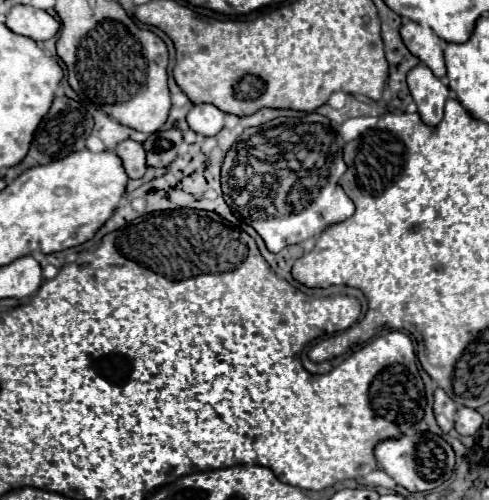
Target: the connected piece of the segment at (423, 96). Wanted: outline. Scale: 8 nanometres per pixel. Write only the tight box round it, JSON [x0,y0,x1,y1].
[407,63,449,127]

